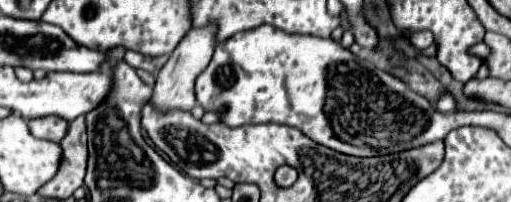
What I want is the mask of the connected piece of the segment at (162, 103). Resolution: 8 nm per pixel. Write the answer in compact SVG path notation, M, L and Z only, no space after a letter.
M192 29L184 39L178 43L166 65L156 75L152 105L156 109L192 109L196 105L194 97L194 81L196 77L208 67L208 61L212 59L216 41L212 41L212 29Z

